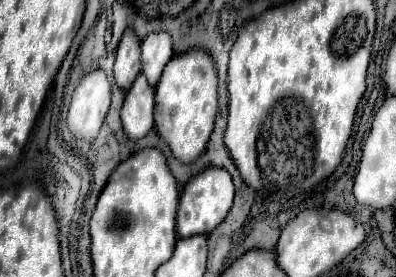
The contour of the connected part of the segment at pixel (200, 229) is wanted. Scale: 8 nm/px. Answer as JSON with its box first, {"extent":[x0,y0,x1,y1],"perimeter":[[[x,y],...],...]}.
{"extent":[176,167,234,237],"perimeter":[[[208,167],[206,171],[192,177],[180,195],[180,207],[178,207],[178,219],[176,219],[176,231],[180,237],[192,237],[198,233],[210,233],[216,229],[228,215],[234,199],[234,185],[232,177],[222,167]]]}

